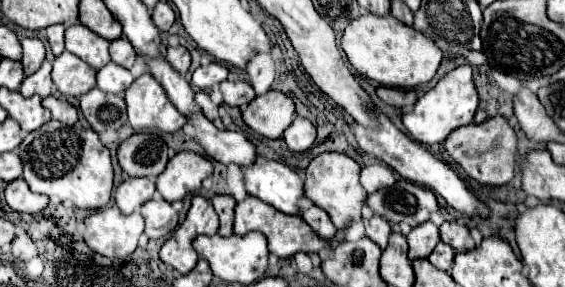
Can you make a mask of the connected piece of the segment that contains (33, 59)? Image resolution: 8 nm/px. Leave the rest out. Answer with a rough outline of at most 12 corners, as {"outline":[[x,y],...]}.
{"outline":[[22,39],[24,73],[32,75],[44,61],[40,39]]}

